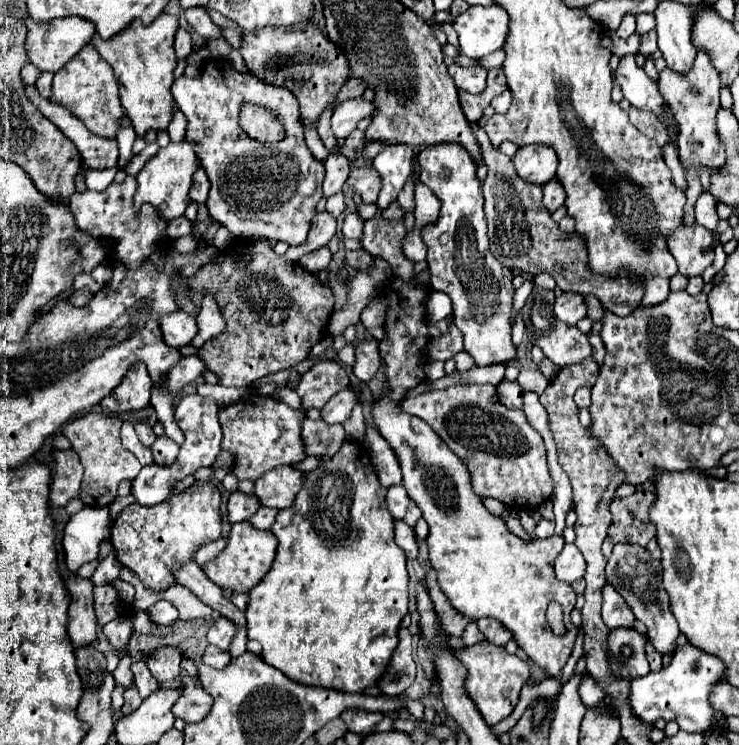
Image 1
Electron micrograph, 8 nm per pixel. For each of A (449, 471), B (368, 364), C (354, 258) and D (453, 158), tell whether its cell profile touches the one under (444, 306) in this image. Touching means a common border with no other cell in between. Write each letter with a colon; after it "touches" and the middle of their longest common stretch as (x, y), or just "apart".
A: touches (426, 306)
B: apart
C: apart
D: touches (448, 296)

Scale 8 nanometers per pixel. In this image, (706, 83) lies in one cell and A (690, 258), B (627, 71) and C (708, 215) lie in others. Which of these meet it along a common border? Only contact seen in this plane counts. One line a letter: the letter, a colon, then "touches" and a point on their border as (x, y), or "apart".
A: touches (687, 224)
B: touches (661, 93)
C: touches (694, 205)

